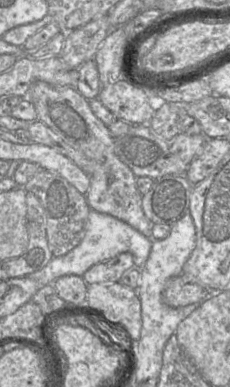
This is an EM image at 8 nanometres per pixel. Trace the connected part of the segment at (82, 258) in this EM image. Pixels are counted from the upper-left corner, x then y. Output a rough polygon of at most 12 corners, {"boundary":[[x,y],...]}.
{"boundary":[[91,209],[85,235],[28,277],[43,286],[124,252],[141,269],[152,238]]}

